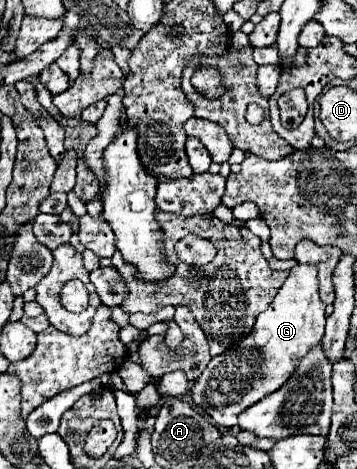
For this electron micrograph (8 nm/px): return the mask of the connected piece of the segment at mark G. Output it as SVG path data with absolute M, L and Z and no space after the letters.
M297 264L291 268L289 278L269 308L257 316L251 334L245 336L233 350L211 358L191 388L193 402L205 408L215 424L223 428L237 426L237 416L245 408L279 390L291 378L299 360L321 342L323 328L325 304L317 292L317 268L309 264Z

